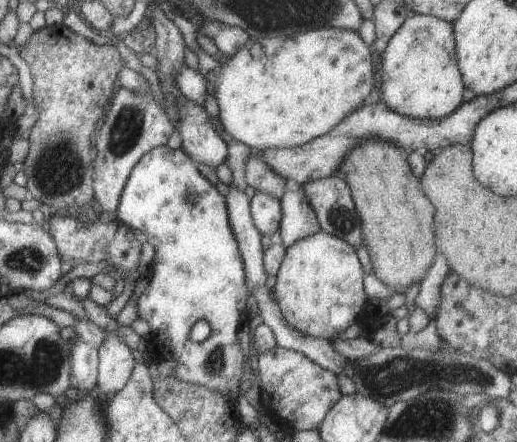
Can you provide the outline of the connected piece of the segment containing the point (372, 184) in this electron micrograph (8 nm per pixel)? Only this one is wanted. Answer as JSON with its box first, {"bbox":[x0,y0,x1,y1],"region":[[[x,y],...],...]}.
{"bbox":[341,138,437,293],"region":[[[371,138],[365,142],[361,142],[355,146],[342,160],[341,170],[345,173],[345,182],[349,186],[349,192],[351,192],[351,197],[359,216],[361,222],[361,235],[362,243],[366,247],[366,252],[369,255],[369,259],[372,265],[372,273],[374,274],[383,285],[386,285],[394,293],[404,293],[407,287],[413,283],[420,282],[427,273],[429,266],[433,263],[434,255],[437,253],[436,245],[434,244],[434,207],[433,204],[425,197],[423,190],[420,186],[420,180],[418,180],[410,170],[407,160],[405,158],[405,153],[401,151],[398,147],[393,146],[385,140],[380,140],[377,138]]]}

